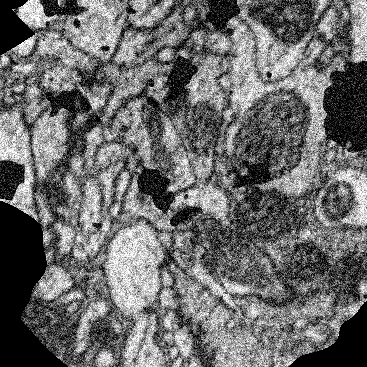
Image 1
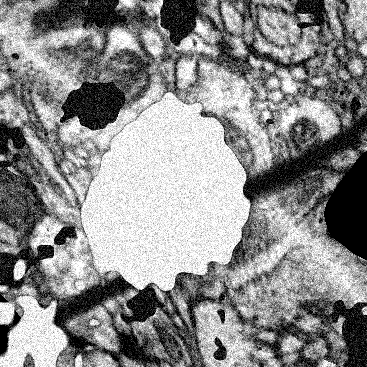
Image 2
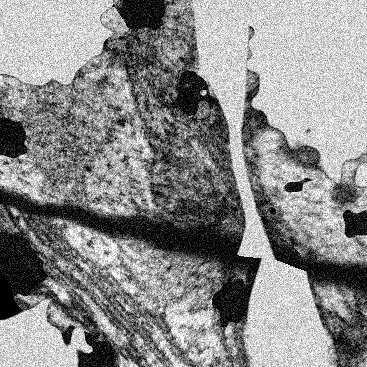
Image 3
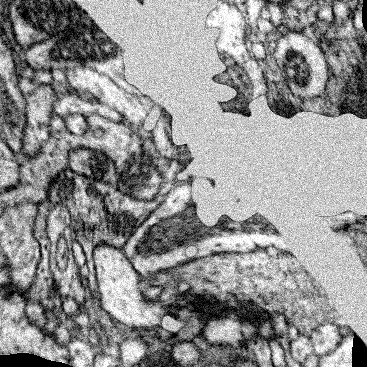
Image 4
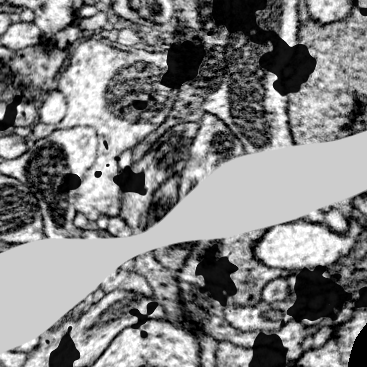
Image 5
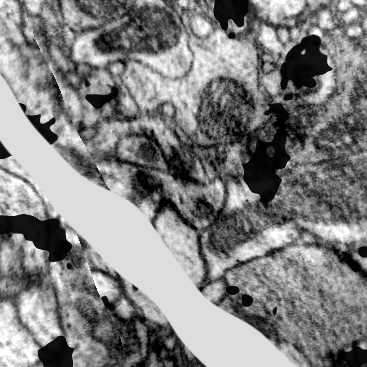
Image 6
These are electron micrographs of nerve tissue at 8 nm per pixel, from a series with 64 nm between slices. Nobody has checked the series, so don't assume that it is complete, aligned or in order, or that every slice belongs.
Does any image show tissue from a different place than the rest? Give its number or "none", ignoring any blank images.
3

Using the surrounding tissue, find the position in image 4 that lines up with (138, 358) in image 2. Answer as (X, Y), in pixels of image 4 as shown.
(43, 304)

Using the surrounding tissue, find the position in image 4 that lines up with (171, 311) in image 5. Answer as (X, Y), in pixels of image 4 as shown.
(28, 164)

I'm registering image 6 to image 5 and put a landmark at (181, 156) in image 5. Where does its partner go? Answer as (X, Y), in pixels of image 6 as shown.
(178, 169)

